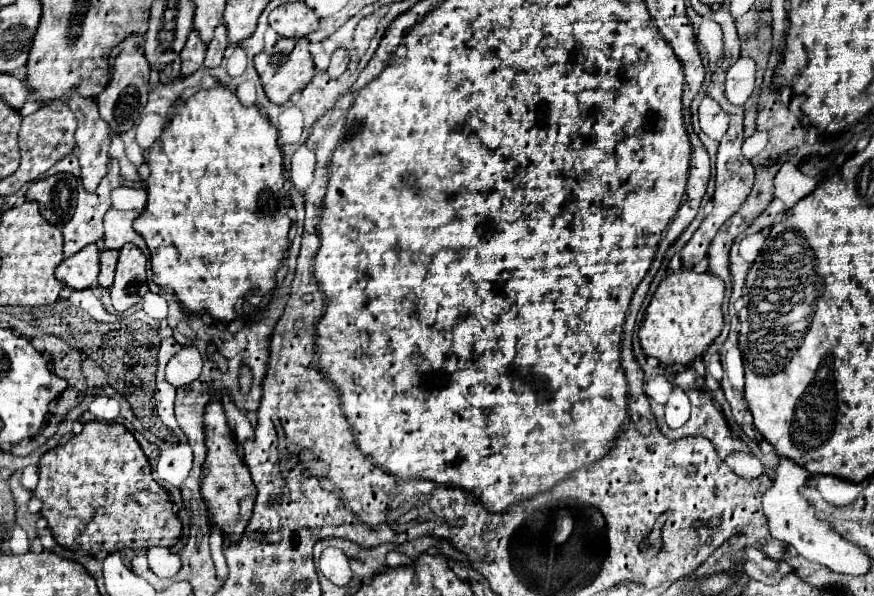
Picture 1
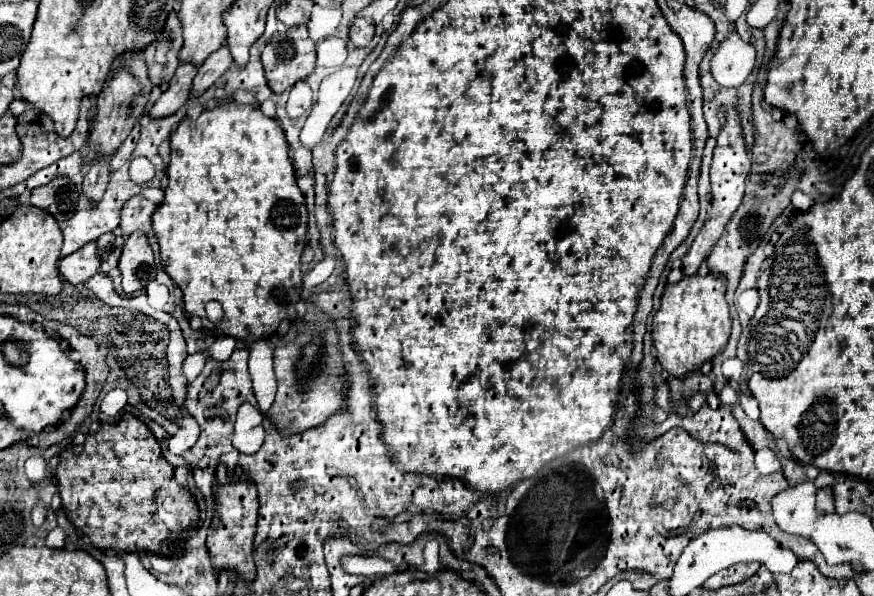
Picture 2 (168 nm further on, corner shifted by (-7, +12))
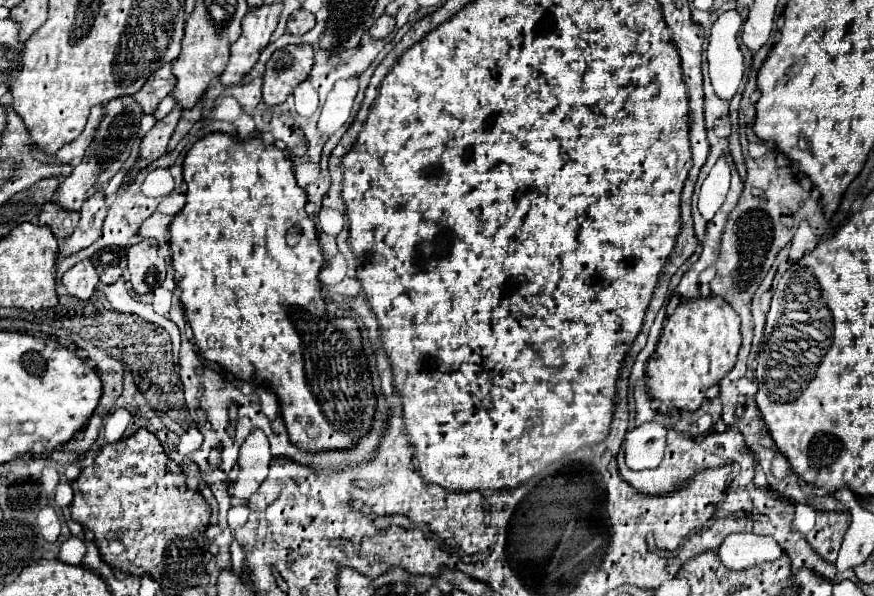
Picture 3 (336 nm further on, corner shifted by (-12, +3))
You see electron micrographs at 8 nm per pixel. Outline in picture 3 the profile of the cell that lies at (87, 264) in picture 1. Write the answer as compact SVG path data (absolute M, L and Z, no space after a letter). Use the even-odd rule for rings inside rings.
M83 260L77 262L71 270L67 270L61 278L61 284L65 286L65 290L79 298L79 300L89 300L91 294L95 292L95 286L99 282L99 276L91 264L91 260Z

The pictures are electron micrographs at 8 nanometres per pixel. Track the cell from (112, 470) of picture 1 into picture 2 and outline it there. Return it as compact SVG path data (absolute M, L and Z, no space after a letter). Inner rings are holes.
M124 413L118 423L100 423L98 431L88 435L84 445L68 445L60 453L56 467L56 489L62 497L62 507L78 533L88 535L90 543L98 549L114 549L118 553L152 551L164 557L180 553L186 529L198 521L198 505L188 489L180 487L174 479L174 467L158 457L162 455L152 431L132 413Z

